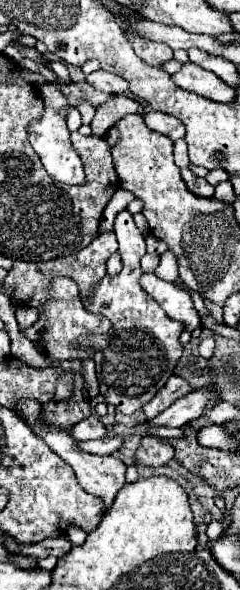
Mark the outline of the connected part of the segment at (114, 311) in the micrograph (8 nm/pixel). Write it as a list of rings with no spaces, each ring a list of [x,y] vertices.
[[[128,211],[118,213],[114,221],[114,233],[120,243],[118,253],[124,267],[114,277],[106,275],[94,291],[90,303],[84,303],[84,307],[88,311],[106,315],[112,321],[110,333],[98,335],[94,343],[94,363],[100,383],[100,395],[106,399],[106,403],[112,403],[118,411],[130,415],[144,403],[148,403],[174,373],[174,367],[182,355],[178,337],[184,327],[180,321],[170,319],[158,307],[158,303],[140,287],[140,257],[146,253],[146,243]]]

